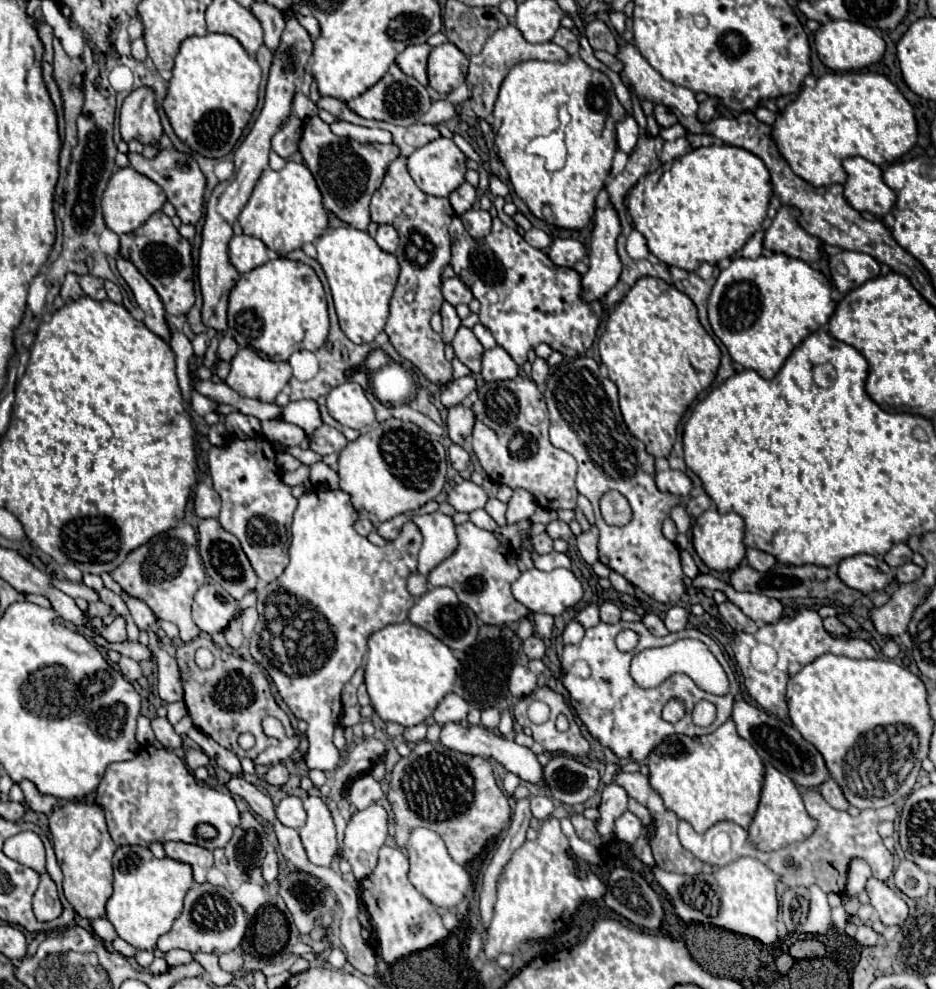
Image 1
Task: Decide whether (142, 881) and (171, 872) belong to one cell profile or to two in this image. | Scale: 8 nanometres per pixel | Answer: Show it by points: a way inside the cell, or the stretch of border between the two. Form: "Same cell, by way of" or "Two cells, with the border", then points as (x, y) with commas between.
Same cell, by way of (161, 873)

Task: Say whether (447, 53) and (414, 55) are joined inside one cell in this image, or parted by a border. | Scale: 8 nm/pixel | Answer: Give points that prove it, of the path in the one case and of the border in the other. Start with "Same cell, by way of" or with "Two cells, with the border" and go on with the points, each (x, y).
Two cells, with the border (430, 87), (428, 81), (427, 66), (429, 54), (431, 53), (432, 48)

